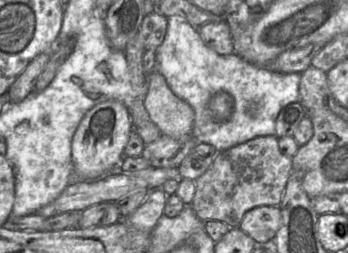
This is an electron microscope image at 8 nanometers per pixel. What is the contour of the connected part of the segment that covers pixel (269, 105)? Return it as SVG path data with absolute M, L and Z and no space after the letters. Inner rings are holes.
M170 16L165 38L156 50L155 70L160 72L171 91L187 102L195 114L192 136L199 143L213 146L217 152L262 136L275 136L276 119L282 108L299 102L301 74L281 74L267 67L249 63L233 53L219 55L207 47L194 28L184 18ZM224 91L234 99L231 117L222 123L213 120L208 109L210 98ZM249 108L253 112L249 114Z

